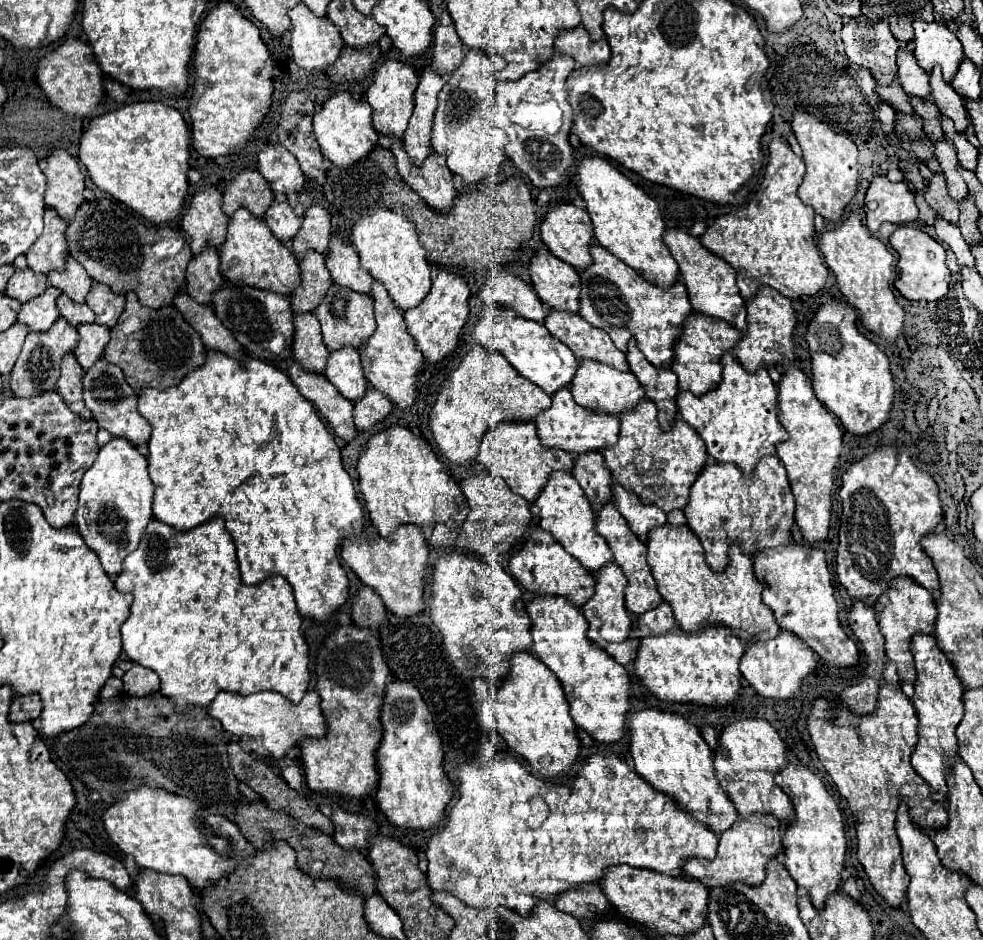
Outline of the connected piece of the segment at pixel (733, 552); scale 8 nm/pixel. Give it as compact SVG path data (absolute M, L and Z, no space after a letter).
M669 523L655 527L649 531L647 549L647 563L657 581L657 591L671 605L681 629L697 631L705 623L721 623L737 635L759 641L777 635L777 619L773 619L773 611L761 601L763 585L755 577L753 559L737 543L729 547L729 563L721 573L707 565L701 541L687 525L677 529Z

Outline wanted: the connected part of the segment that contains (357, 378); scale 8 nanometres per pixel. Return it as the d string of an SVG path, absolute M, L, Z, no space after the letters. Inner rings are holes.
M341 347L337 351L329 351L327 365L325 365L325 377L349 401L361 399L367 389L367 379L361 371L359 351L355 347Z

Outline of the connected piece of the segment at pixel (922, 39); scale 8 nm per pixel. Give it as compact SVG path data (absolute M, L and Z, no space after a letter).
M915 21L915 51L917 63L923 71L933 71L933 67L943 69L943 77L947 83L951 83L953 75L957 75L957 67L961 65L961 59L965 59L963 45L957 39L957 35L947 29L945 23L923 23Z

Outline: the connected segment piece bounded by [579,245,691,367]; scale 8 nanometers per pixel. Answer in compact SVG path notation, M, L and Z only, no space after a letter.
M591 245L589 253L593 263L579 273L581 315L591 325L607 331L617 349L627 351L627 341L635 337L649 363L655 367L669 367L673 361L671 347L681 337L683 323L691 313L685 285L675 281L671 287L661 289L657 283L645 279L641 273L633 271L627 263L617 259L611 251L605 251L605 247Z

